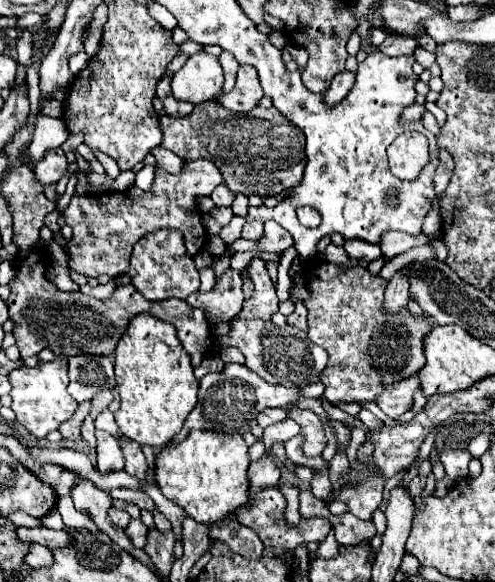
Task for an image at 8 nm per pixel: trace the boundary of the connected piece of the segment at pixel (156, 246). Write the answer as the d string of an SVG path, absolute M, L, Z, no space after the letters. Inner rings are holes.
M159 230L145 234L145 238L141 238L133 246L129 276L133 280L133 286L147 300L187 298L189 294L199 290L199 272L195 268L193 258L185 250L183 234L179 234L177 230Z

